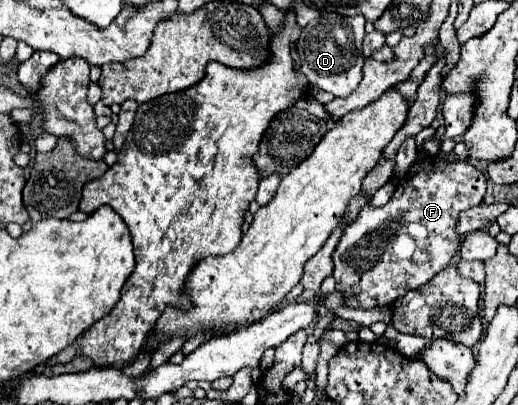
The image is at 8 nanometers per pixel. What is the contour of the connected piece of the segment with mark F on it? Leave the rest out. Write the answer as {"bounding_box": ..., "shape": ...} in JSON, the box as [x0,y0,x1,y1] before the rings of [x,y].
{"bounding_box":[332,155,486,309],"shape":[[[440,155],[420,157],[400,179],[388,205],[380,209],[372,209],[372,207],[364,209],[364,213],[360,213],[360,217],[352,225],[348,225],[348,229],[340,237],[340,243],[332,253],[332,261],[334,261],[332,277],[336,279],[336,289],[344,293],[344,305],[354,309],[384,307],[384,305],[392,305],[408,291],[426,285],[458,253],[460,249],[460,235],[456,233],[458,217],[462,211],[480,205],[484,193],[486,193],[486,175],[480,169],[476,169],[472,163],[468,161],[450,163]]]}

